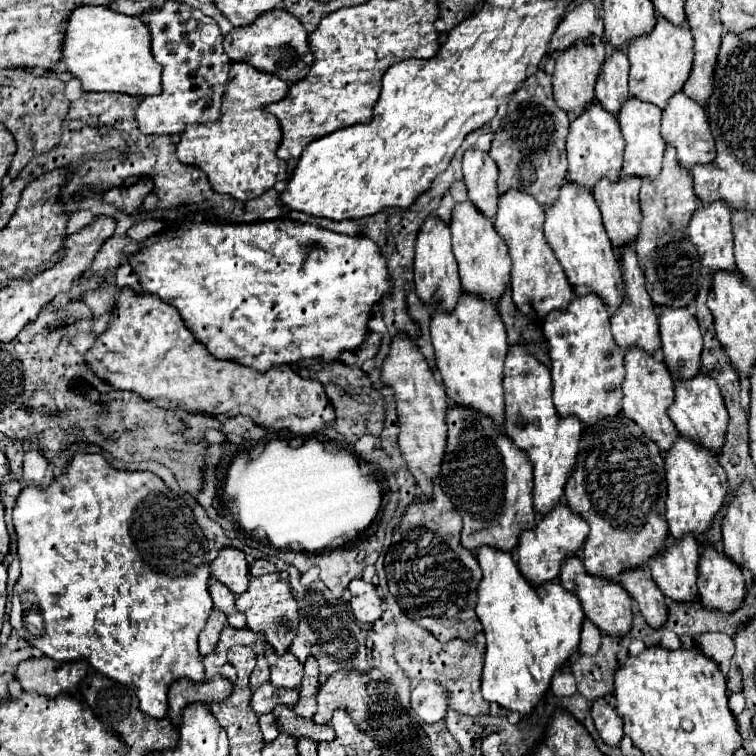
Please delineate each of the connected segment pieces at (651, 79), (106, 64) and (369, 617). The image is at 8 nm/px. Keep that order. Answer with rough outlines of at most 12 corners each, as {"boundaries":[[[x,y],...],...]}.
{"boundaries":[[[662,16],[628,46],[630,94],[660,110],[690,78],[694,38]],[[70,16],[62,60],[86,92],[152,96],[162,66],[140,18]],[[362,578],[350,582],[352,612],[360,622],[382,616],[376,586]]]}

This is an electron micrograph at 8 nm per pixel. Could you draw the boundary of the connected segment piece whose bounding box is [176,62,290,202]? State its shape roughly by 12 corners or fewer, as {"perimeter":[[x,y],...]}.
{"perimeter":[[229,71],[218,122],[188,126],[178,158],[218,194],[252,200],[288,177],[266,106],[288,82]]}

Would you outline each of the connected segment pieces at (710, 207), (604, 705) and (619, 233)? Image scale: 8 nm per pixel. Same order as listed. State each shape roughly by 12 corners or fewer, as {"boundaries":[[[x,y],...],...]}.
{"boundaries":[[[700,202],[686,228],[702,266],[736,270],[724,202]],[[606,698],[592,702],[592,720],[608,746],[624,736],[622,722]],[[602,178],[594,200],[614,248],[640,234],[640,178]]]}

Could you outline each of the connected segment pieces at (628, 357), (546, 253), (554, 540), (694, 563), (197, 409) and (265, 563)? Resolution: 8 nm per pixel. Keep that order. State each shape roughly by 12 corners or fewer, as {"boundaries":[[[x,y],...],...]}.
{"boundaries":[[[638,348],[626,350],[624,414],[668,452],[672,376]],[[500,196],[512,300],[540,322],[574,290],[544,238],[544,206]],[[558,504],[520,536],[518,568],[554,582],[588,538],[588,524]],[[670,538],[648,568],[666,598],[698,600],[700,546]],[[122,288],[84,356],[166,410],[334,424],[318,380],[214,358],[158,296]],[[254,560],[250,566],[252,576],[274,572],[270,560]]]}

